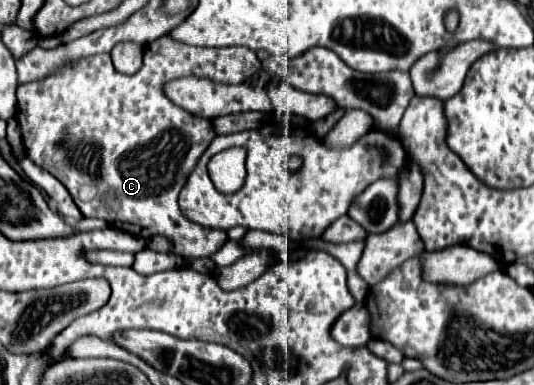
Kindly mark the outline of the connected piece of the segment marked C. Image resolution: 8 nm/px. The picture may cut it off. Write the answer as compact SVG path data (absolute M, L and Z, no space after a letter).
M162 35L146 45L144 65L134 75L118 73L112 65L110 53L102 53L82 59L54 77L20 85L16 119L22 127L28 157L52 173L70 191L84 217L104 219L112 227L142 239L164 235L174 243L176 255L188 261L202 259L216 253L228 241L228 235L222 229L202 229L202 225L186 221L178 209L178 195L198 157L206 151L206 145L210 145L210 141L218 135L212 119L198 117L178 105L172 105L164 93L164 85L180 77L202 77L214 83L240 85L260 71L260 67L256 53L246 47L192 47L172 39L170 35Z

